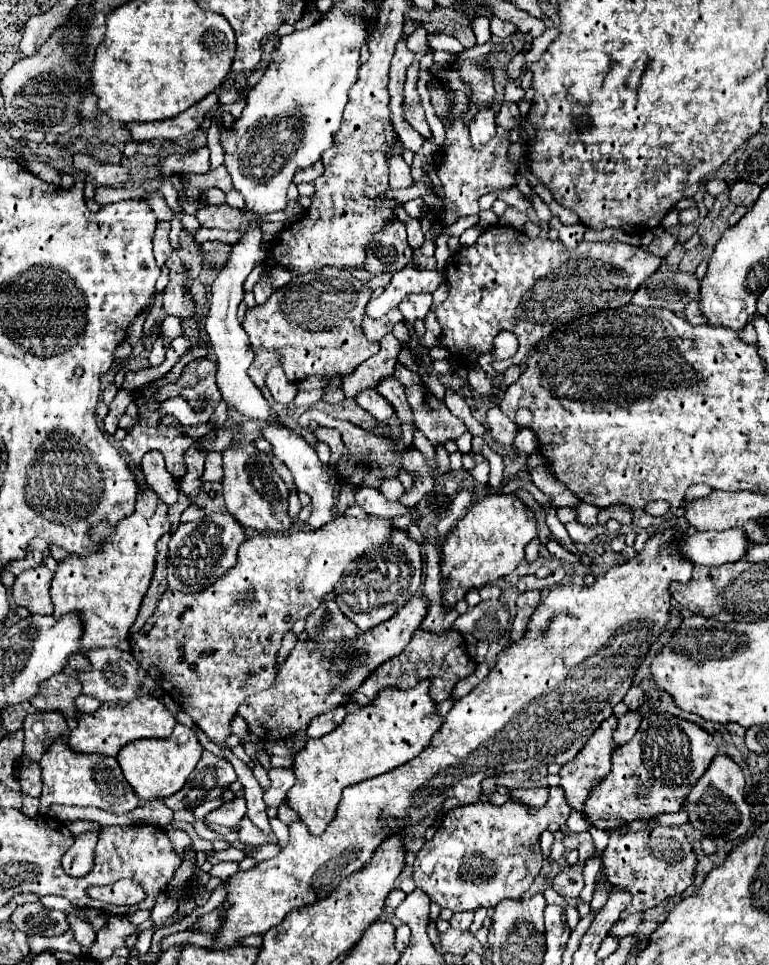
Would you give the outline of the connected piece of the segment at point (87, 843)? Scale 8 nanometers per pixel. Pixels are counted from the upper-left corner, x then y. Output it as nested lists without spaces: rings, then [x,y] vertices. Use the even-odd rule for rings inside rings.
[[[88,831],[82,833],[80,837],[76,837],[74,845],[64,853],[62,857],[62,867],[68,875],[72,877],[84,877],[92,865],[94,865],[94,845],[98,841],[98,833],[96,831]]]

